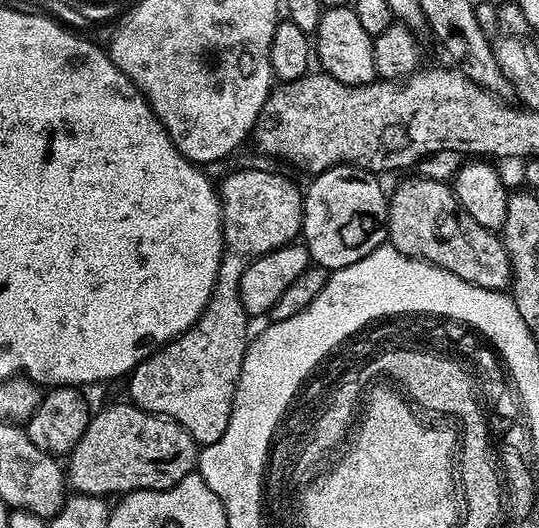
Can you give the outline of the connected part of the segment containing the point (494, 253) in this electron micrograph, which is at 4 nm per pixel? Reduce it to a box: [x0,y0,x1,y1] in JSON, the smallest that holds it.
[387,177,511,292]

